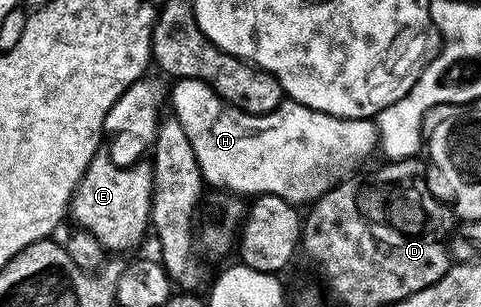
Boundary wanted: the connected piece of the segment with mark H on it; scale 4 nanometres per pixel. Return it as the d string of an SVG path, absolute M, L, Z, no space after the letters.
M179 78L168 96L172 117L180 120L192 152L196 152L202 181L207 187L217 188L239 196L275 194L295 204L313 204L321 194L327 194L336 181L334 170L342 170L353 162L362 162L378 150L380 131L377 121L368 118L341 118L308 108L299 102L284 100L267 114L249 114L223 102L207 82L195 78Z

